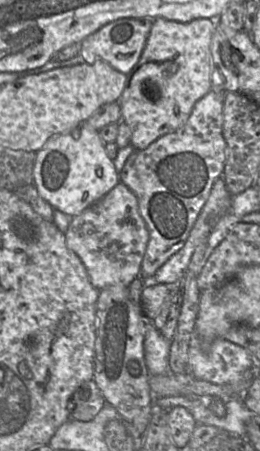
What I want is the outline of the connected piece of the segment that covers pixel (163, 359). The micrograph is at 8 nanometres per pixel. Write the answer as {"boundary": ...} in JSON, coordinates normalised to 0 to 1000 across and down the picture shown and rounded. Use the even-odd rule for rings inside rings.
{"boundary":[[[550,701],[558,716],[554,789],[573,829],[615,831],[658,825],[650,785],[658,756],[619,743],[585,707]]]}

